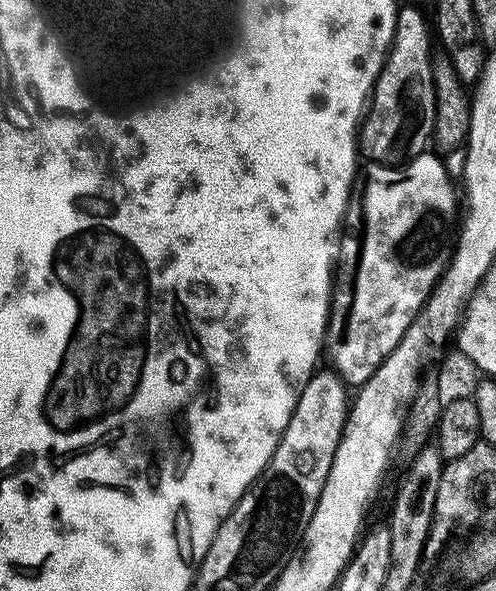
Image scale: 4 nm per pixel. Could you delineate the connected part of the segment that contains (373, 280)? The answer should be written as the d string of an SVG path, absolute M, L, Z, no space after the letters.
M421 152L401 166L374 164L366 172L366 193L362 196L362 216L366 225L362 228L362 253L358 256L358 273L354 276L354 297L350 300L346 329L334 344L333 367L347 385L360 386L381 366L384 358L392 354L454 255L460 196L454 193L449 170L432 152Z

